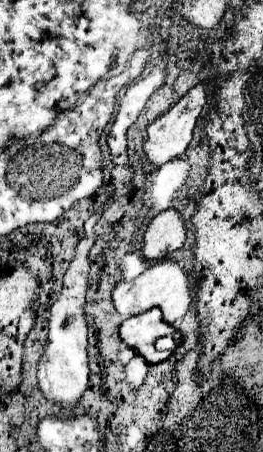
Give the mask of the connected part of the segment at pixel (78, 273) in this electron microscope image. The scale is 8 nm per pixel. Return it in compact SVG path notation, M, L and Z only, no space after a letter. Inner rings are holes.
M96 212L84 224L85 239L79 241L75 259L71 261L65 279L61 297L51 305L51 321L49 321L49 341L45 347L45 355L39 361L39 389L49 401L61 405L63 411L69 411L77 405L79 397L87 389L89 379L89 361L87 361L87 319L85 319L85 295L89 289L89 249L95 243L95 225L100 218Z

